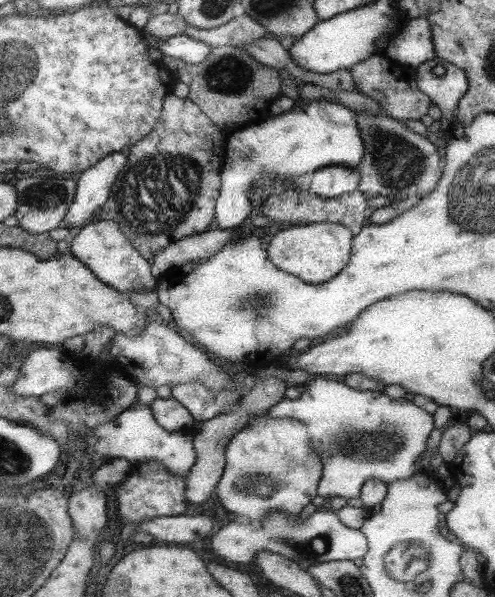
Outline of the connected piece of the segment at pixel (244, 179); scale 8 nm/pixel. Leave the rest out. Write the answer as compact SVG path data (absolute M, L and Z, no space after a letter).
M325 99L299 100L297 106L278 115L270 116L265 122L261 122L257 126L257 130L255 130L255 126L247 126L247 128L243 128L243 132L233 132L227 138L229 140L225 141L225 170L222 170L220 174L221 190L216 198L216 222L217 228L221 230L235 228L241 224L241 220L246 220L245 218L251 212L248 192L253 180L257 180L259 177L263 179L279 177L288 180L329 165L355 168L364 158L364 143L360 137L360 130L357 128L356 114L338 102Z

